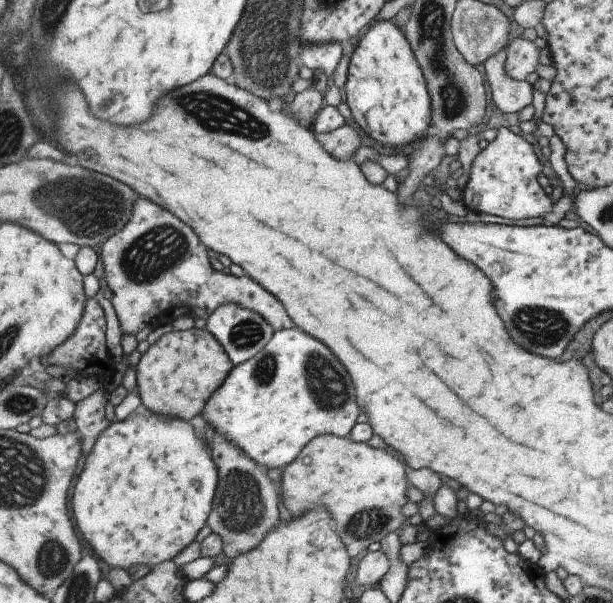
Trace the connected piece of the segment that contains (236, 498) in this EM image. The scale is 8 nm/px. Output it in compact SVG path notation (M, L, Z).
M218 436L210 445L212 463L216 463L218 481L205 525L222 540L224 555L235 558L254 549L264 535L278 523L278 489L265 471L248 459L233 443Z

